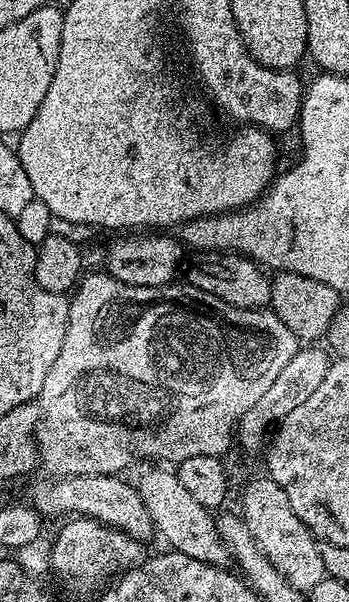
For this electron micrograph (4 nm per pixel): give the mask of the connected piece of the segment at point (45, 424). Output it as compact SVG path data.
M102 273L102 275L89 275L89 276L88 276L88 275L89 275L89 274L86 274L86 275L85 275L85 276L84 276L84 278L82 278L82 279L81 279L81 280L80 280L80 282L78 282L78 284L77 284L77 286L76 286L76 288L75 288L75 290L74 290L74 291L73 291L73 292L72 292L72 295L71 295L71 298L70 298L70 299L69 299L69 316L68 316L68 317L67 317L67 333L66 333L66 334L65 334L65 336L64 336L64 337L63 337L63 349L59 349L59 357L55 357L55 365L51 365L51 369L47 369L47 378L45 378L45 379L44 379L44 381L43 381L43 389L42 389L42 390L41 390L41 393L40 393L40 396L39 396L39 402L40 402L40 405L41 405L41 417L42 417L42 420L41 420L41 422L40 422L40 424L39 424L39 426L38 426L38 429L37 429L37 454L38 454L38 456L39 456L39 467L40 467L40 470L41 470L41 471L42 471L42 472L43 472L43 471L44 471L44 470L45 470L45 471L46 471L46 473L47 473L47 474L49 474L49 475L46 475L46 476L49 476L49 477L56 477L56 478L59 478L59 479L66 479L66 478L67 478L67 477L71 477L71 476L72 476L72 475L115 475L115 474L118 474L118 473L125 473L125 470L127 470L127 469L128 469L128 467L129 467L129 466L131 466L131 465L132 465L132 463L133 463L133 462L135 462L135 461L136 461L136 459L137 459L137 455L138 455L138 457L139 457L139 458L141 458L141 459L162 459L162 461L163 461L163 462L165 462L165 463L162 463L162 464L165 464L165 465L176 465L176 464L179 464L179 463L182 463L182 462L183 462L183 461L187 461L187 457L221 457L221 456L224 456L224 454L223 454L223 453L224 453L224 451L225 451L225 450L227 450L227 449L228 449L228 447L229 447L229 446L230 446L230 447L231 447L231 448L232 448L232 447L233 447L233 446L234 446L234 443L235 443L235 432L236 432L236 429L237 429L237 423L238 423L238 421L239 421L239 420L240 420L240 419L241 419L241 418L242 418L242 417L243 417L243 413L247 413L247 409L251 409L251 405L255 405L255 401L259 401L259 397L263 397L263 393L267 393L267 389L271 389L271 385L272 385L272 383L274 383L274 382L275 382L275 377L279 377L279 373L283 373L283 365L287 365L287 361L291 361L291 357L295 357L295 353L296 353L296 352L297 352L297 351L298 351L298 350L299 350L299 340L298 340L298 338L297 338L297 335L296 335L296 334L295 334L295 333L291 333L291 329L287 329L287 325L283 325L283 321L282 321L282 320L281 320L281 319L280 319L280 318L279 318L279 317L278 317L278 315L276 315L276 314L275 314L275 313L274 313L274 311L272 311L272 309L243 309L243 308L242 308L242 307L236 307L236 306L235 306L235 305L227 305L227 301L219 301L219 297L215 297L215 296L214 296L214 295L212 295L212 294L211 294L211 293L207 293L207 292L206 292L206 291L204 291L204 290L203 290L203 289L199 289L199 288L198 288L198 287L194 287L194 286L192 286L192 285L184 285L184 286L185 286L185 287L180 287L180 285L179 285L179 284L180 284L180 282L177 282L177 281L174 281L174 282L172 282L172 283L170 283L170 284L169 284L169 286L167 286L167 287L136 287L136 286L135 286L135 285L127 285L127 284L126 284L126 283L124 283L124 282L123 282L123 281L119 281L119 280L118 280L118 279L116 279L116 277L114 277L114 275L110 275L110 274L108 274L108 273Z

